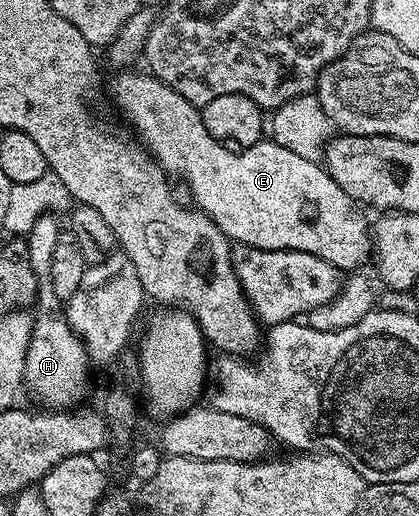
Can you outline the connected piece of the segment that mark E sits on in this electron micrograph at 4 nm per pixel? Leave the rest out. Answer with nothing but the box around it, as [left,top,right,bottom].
[112,70,373,274]

